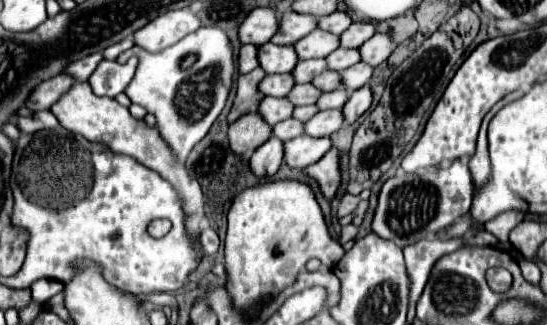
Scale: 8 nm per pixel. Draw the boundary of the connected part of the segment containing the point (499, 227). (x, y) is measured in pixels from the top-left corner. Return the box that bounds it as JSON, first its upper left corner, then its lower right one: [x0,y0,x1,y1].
[485,212,525,242]

